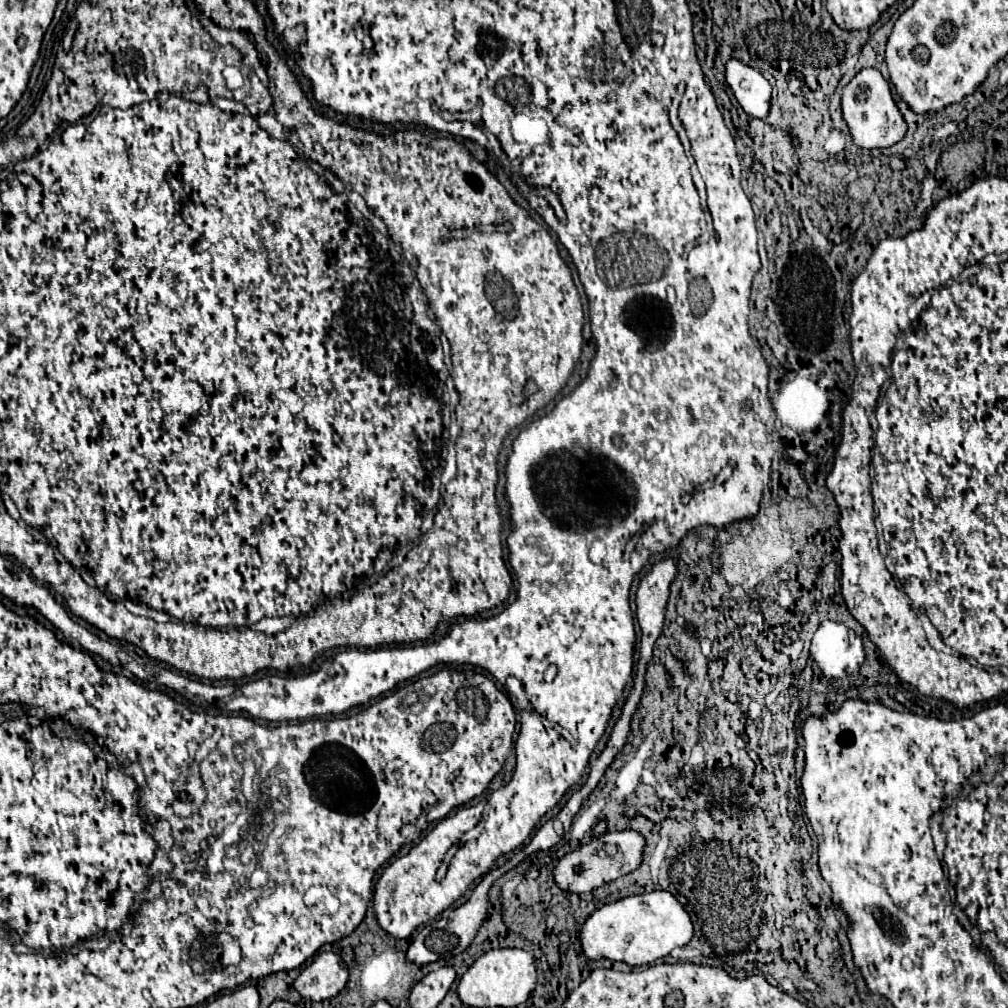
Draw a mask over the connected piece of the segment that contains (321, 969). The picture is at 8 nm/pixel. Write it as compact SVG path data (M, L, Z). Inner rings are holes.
M320 953L306 965L294 981L296 991L310 1001L336 997L348 981L348 967L336 953Z

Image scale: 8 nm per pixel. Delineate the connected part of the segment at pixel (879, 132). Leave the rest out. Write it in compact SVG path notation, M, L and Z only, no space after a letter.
M862 69L856 77L844 87L842 93L842 113L850 127L852 141L858 147L892 147L906 135L906 121L898 111L898 105L892 97L888 81L878 69Z

